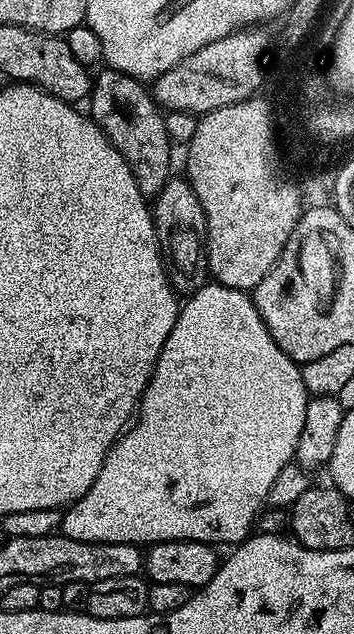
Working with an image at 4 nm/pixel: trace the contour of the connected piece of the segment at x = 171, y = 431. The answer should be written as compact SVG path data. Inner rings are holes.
M207 282L179 307L172 334L168 334L168 342L164 342L164 350L160 350L160 358L136 409L137 416L132 427L123 431L110 447L109 454L104 458L104 466L100 466L100 474L96 474L96 482L92 482L90 489L62 512L61 535L76 542L93 544L124 542L149 546L165 540L195 540L215 546L237 546L243 543L246 537L251 535L260 513L267 507L266 492L272 490L276 474L280 474L280 470L284 470L284 466L294 460L296 442L300 442L300 430L304 430L307 399L308 393L302 381L301 367L295 364L292 358L288 358L288 354L284 354L280 346L276 346L272 334L268 334L268 326L264 326L264 318L260 318L256 310L251 293L241 292L217 282Z

